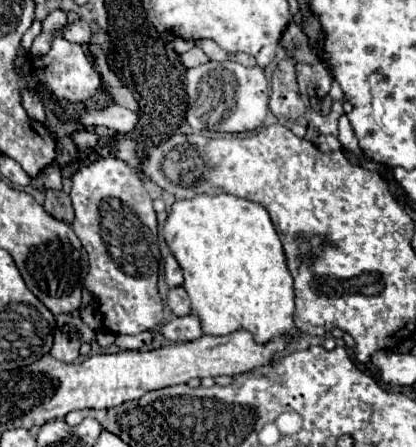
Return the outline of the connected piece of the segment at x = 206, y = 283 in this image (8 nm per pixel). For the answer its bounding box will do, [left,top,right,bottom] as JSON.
[163,193,299,343]

